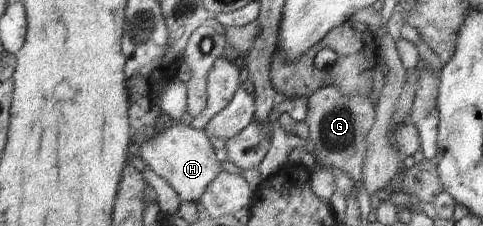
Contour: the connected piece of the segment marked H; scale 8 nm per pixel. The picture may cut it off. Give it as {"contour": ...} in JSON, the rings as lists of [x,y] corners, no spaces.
{"contour":[[[181,121],[156,136],[142,137],[139,143],[140,157],[150,169],[173,187],[182,202],[199,202],[210,183],[224,171],[208,135],[203,130],[192,128],[186,121]]]}

